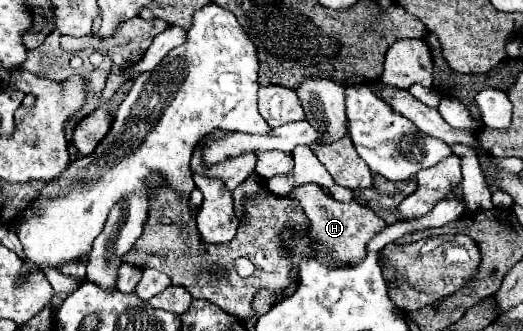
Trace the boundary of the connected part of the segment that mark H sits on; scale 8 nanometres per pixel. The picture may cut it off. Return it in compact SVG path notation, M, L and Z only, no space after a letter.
M307 184L301 188L295 188L291 192L291 198L299 200L309 222L311 222L311 230L309 236L313 240L313 248L315 252L327 260L327 262L339 262L343 266L353 266L359 264L365 258L365 244L379 232L383 230L387 224L375 216L369 208L357 204L357 202L337 202L335 198L331 198L329 194L325 194L321 190L321 186L317 184Z

